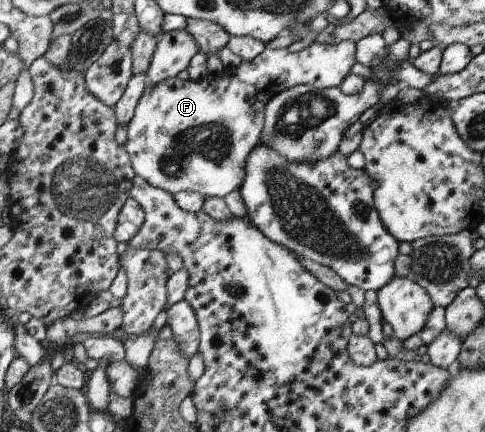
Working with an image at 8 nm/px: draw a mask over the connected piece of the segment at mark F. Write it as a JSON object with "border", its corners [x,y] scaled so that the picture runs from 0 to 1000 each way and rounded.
{"border":[[[726,93],[693,104],[645,100],[606,123],[592,111],[548,111],[522,139],[501,141],[487,155],[464,155],[456,171],[431,169],[410,185],[353,178],[301,199],[262,289],[264,322],[256,333],[282,407],[355,451],[406,442],[421,456],[460,461],[493,440],[507,412],[507,375],[546,301],[546,255],[557,227],[608,197],[641,197],[656,206],[699,201],[736,141],[734,102]]]}

